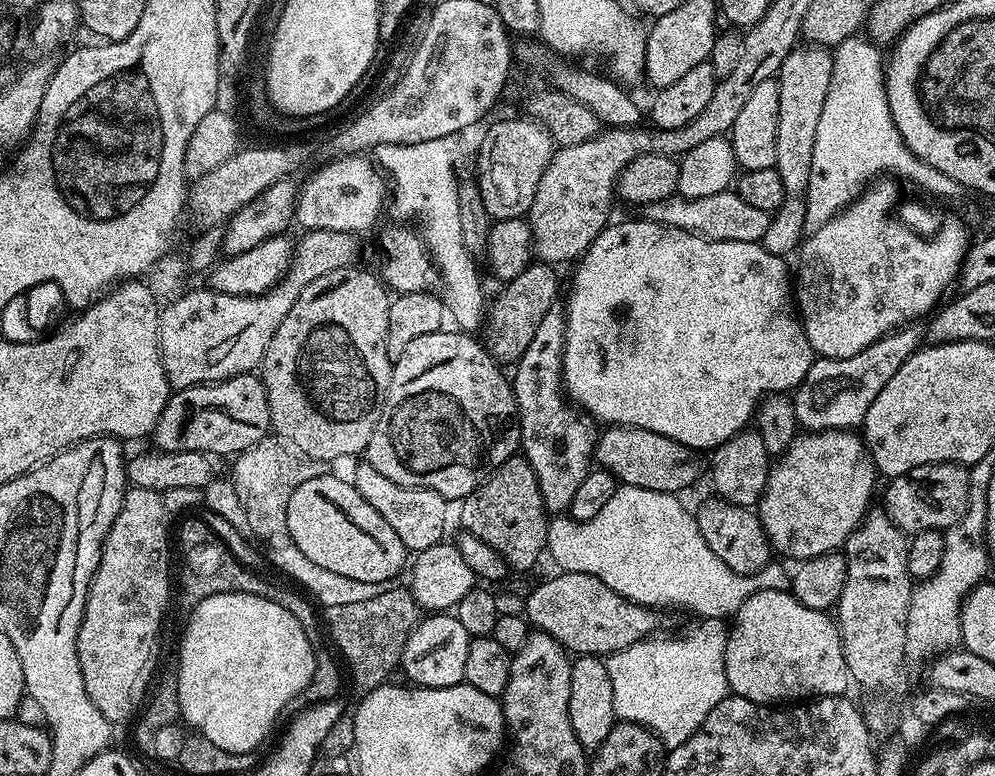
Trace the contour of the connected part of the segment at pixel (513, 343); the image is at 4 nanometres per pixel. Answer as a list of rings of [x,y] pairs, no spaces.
[[[532,262],[517,277],[505,283],[496,301],[487,305],[482,343],[493,360],[512,366],[522,358],[526,346],[530,346],[530,338],[534,338],[534,330],[538,330],[538,322],[542,322],[542,314],[549,312],[557,303],[556,272],[551,264]]]

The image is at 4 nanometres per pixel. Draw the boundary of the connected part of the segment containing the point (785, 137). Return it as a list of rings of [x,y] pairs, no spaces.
[[[797,46],[782,62],[778,73],[780,101],[778,102],[778,154],[776,173],[782,178],[784,198],[771,213],[772,221],[766,226],[763,246],[775,256],[791,257],[799,249],[806,235],[806,204],[804,194],[810,182],[810,162],[814,162],[814,134],[818,118],[822,118],[822,102],[830,90],[832,52],[819,46]]]

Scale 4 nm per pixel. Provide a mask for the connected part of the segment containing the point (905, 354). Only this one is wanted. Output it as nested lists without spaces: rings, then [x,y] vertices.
[[[905,326],[875,340],[866,350],[854,354],[854,358],[813,359],[810,370],[806,370],[806,378],[802,378],[794,392],[797,425],[809,432],[859,429],[866,418],[866,410],[870,410],[870,402],[878,398],[882,386],[898,374],[898,366],[909,360],[921,344],[921,329],[919,332],[916,326]]]

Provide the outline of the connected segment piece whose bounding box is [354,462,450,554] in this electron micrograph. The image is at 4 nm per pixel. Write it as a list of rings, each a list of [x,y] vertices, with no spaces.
[[[367,462],[361,463],[361,468],[354,475],[354,483],[362,498],[366,498],[366,502],[370,502],[370,506],[374,506],[374,510],[378,510],[378,514],[382,514],[386,522],[390,522],[394,534],[402,538],[409,553],[421,552],[445,539],[444,523],[448,520],[450,504],[442,494],[429,488],[411,488],[390,482],[390,478],[378,474],[378,470],[374,470],[374,466]]]

